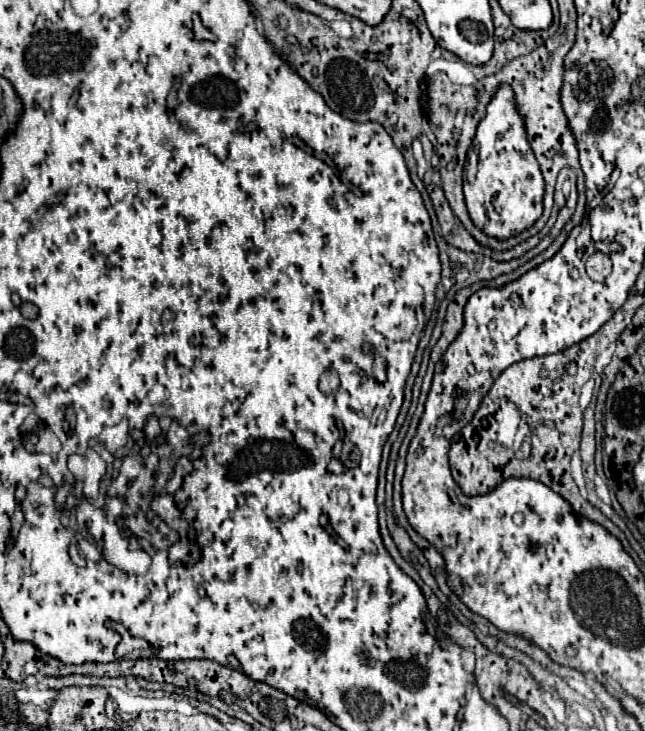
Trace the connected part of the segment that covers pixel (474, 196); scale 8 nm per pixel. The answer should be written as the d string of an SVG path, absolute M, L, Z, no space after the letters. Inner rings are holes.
M501 83L485 107L485 117L477 125L473 145L479 149L477 179L473 185L463 183L469 217L483 233L507 239L529 229L543 213L545 181L533 149L527 141L523 117L519 115L511 85Z

